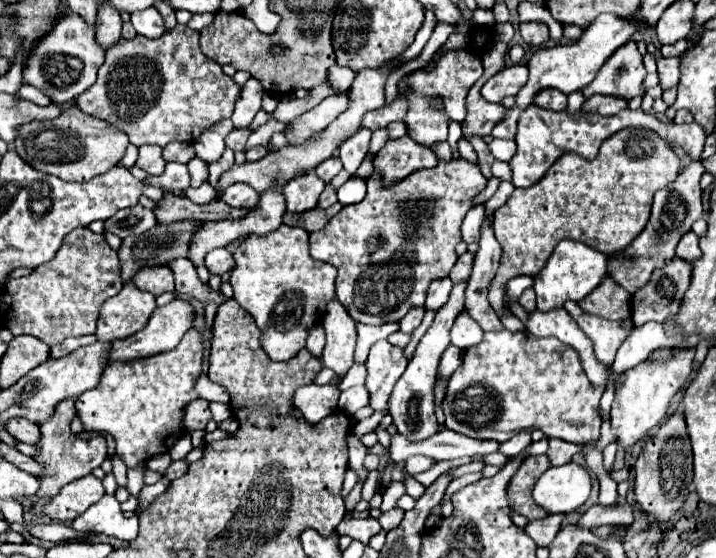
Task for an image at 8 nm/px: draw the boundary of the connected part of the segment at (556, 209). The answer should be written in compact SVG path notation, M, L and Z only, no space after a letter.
M625 128L601 144L601 150L595 160L585 160L577 154L567 154L559 158L537 184L529 188L515 188L509 200L493 216L495 238L503 248L503 256L497 276L493 278L493 284L489 288L491 306L495 310L507 310L501 298L501 286L505 286L509 278L515 278L519 274L539 274L561 240L583 242L607 256L625 250L645 228L651 214L653 194L673 182L677 174L679 158L671 146L665 146L661 138L657 138L657 134L653 134L651 130Z

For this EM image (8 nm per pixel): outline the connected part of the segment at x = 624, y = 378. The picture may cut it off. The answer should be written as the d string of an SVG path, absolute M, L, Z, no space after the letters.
M693 348L675 350L673 358L669 358L667 362L641 362L617 376L615 400L611 406L611 432L615 434L615 440L623 450L635 446L639 440L647 438L649 432L661 426L669 402L683 388L685 380L691 374L689 360L693 360Z

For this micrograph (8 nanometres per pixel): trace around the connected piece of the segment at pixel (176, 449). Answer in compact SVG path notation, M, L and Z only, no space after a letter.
M185 434L185 436L181 436L181 440L175 442L175 446L169 450L169 454L173 460L181 460L181 458L185 458L185 454L189 450L191 450L191 446L187 446L187 434Z

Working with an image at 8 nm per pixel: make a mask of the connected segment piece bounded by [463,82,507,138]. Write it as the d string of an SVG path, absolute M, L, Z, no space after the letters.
M479 82L471 86L467 96L467 118L463 122L463 136L487 136L501 122L507 108L503 104L489 104L479 94Z

